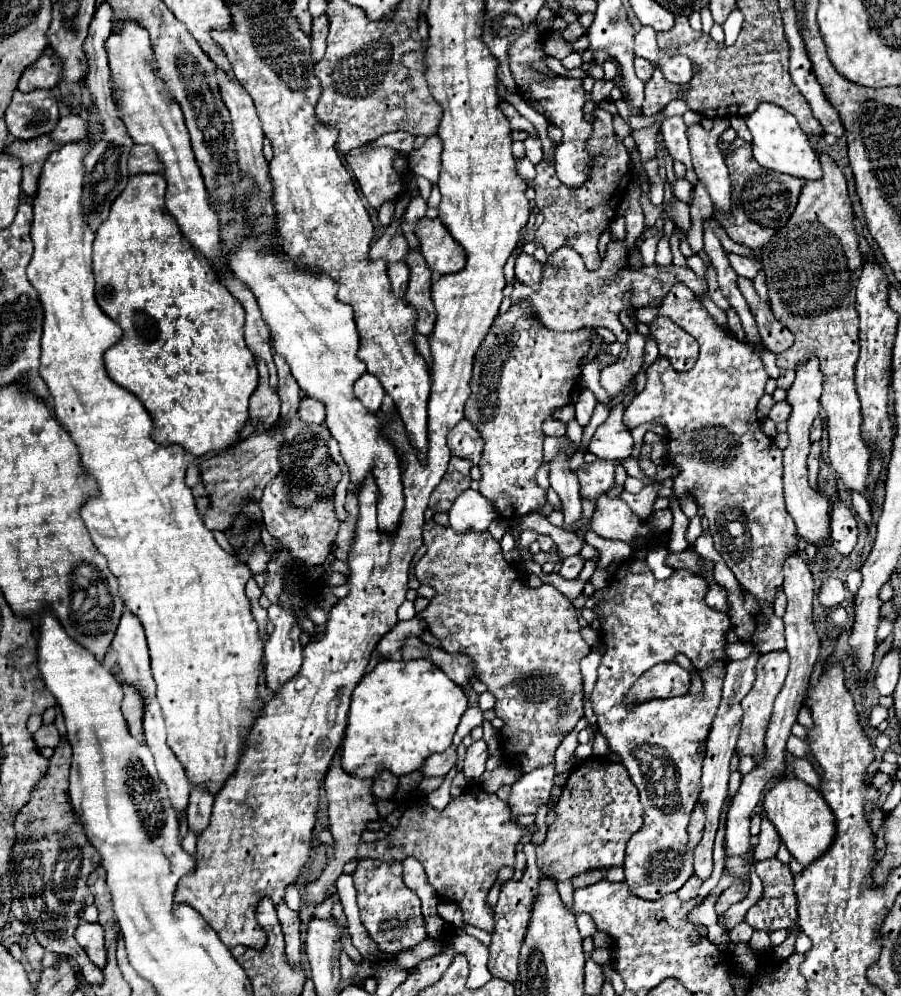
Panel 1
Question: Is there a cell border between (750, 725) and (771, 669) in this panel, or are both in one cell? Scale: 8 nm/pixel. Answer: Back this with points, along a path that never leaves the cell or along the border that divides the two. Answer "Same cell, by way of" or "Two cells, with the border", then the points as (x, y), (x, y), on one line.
Same cell, by way of (762, 697)

